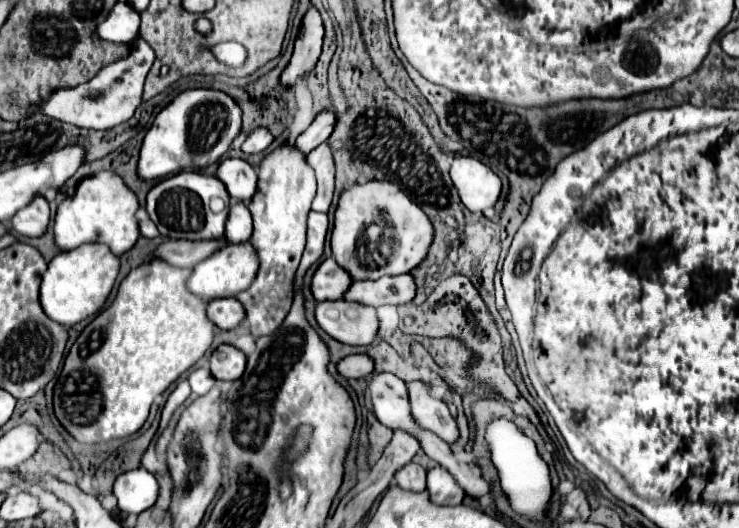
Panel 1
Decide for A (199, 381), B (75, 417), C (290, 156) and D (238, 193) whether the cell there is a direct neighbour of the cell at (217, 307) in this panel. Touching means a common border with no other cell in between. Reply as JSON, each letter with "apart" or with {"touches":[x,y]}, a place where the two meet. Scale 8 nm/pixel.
{"A":"apart","B":{"touches":[209,318]},"C":{"touches":[242,306]},"D":"apart"}

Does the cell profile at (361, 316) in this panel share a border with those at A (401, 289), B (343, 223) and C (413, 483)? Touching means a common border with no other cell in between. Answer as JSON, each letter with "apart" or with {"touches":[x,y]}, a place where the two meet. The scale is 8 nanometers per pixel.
{"A":{"touches":[359,302]},"B":"apart","C":"apart"}

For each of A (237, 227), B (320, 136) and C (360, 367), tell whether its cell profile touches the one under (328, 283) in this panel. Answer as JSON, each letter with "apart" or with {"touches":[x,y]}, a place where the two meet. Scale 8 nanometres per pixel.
{"A":"apart","B":"apart","C":"apart"}

